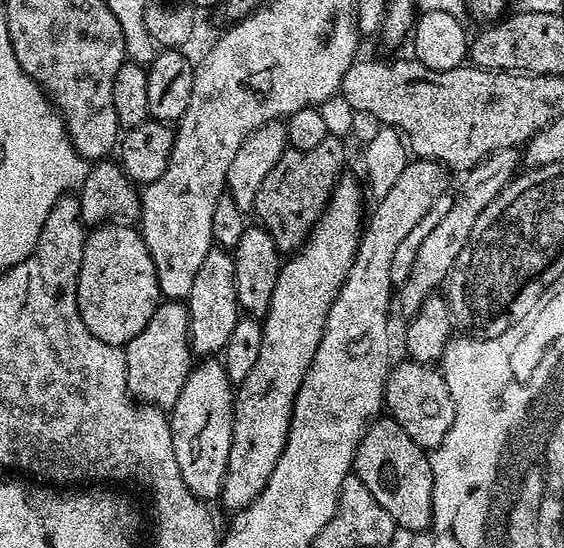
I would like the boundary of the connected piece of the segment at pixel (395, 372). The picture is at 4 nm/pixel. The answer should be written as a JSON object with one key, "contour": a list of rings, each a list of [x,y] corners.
{"contour":[[[403,360],[391,367],[384,389],[384,404],[387,413],[414,440],[414,444],[431,452],[442,444],[446,432],[454,424],[454,400],[446,380],[435,365]]]}

